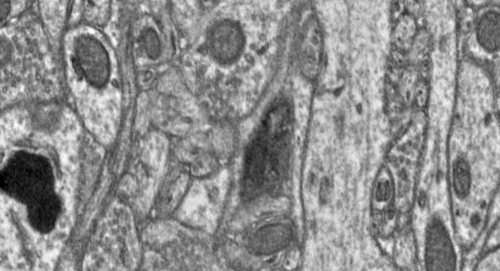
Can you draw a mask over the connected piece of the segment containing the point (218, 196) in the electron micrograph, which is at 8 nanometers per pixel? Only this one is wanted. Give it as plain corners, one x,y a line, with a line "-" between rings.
221,163
209,176
192,178
172,217
188,227
218,235
231,185
232,172
228,163

